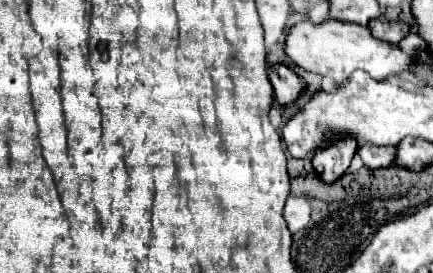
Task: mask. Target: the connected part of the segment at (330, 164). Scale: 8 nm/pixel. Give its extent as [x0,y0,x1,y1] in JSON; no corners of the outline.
[313,137,357,183]

